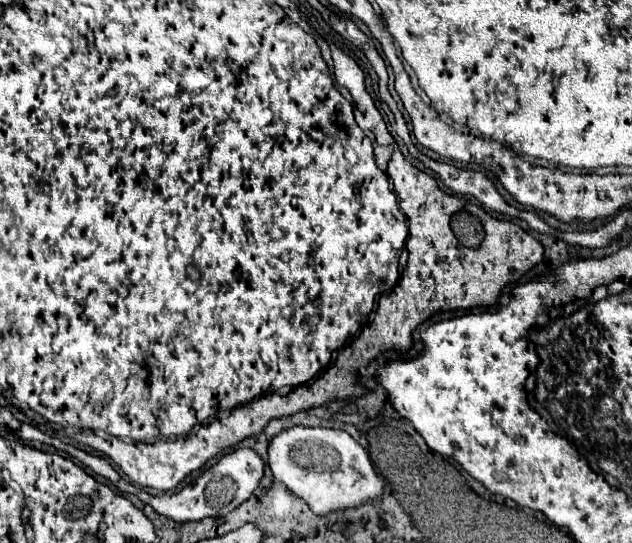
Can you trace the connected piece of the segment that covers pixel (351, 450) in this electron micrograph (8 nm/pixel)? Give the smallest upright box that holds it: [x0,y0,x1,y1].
[268,425,384,515]

